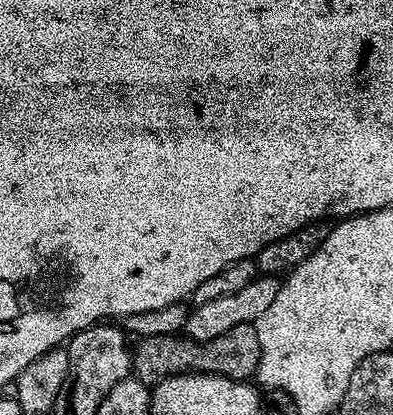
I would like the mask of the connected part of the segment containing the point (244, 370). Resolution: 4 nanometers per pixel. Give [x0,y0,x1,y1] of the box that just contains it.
[132,324,260,386]

